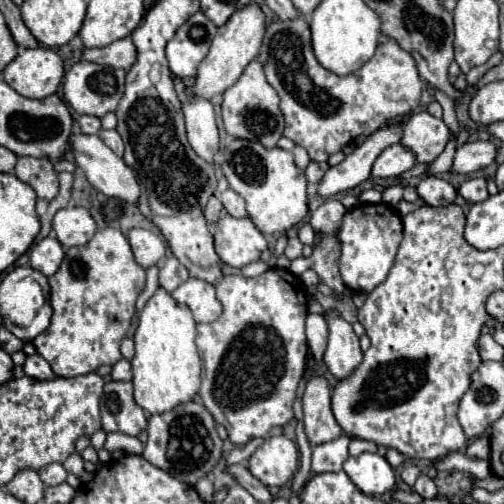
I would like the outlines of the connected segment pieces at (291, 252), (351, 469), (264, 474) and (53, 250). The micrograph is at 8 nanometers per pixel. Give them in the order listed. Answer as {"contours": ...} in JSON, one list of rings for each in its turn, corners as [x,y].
{"contours":[[[[292,234],[292,236],[288,238],[288,246],[286,246],[286,252],[284,252],[284,254],[286,254],[290,260],[302,256],[302,242],[298,240],[296,234]]],[[[364,452],[360,456],[350,456],[344,462],[344,472],[356,484],[356,488],[370,496],[380,496],[394,490],[396,478],[394,468],[380,454]]],[[[284,434],[266,438],[250,456],[250,472],[266,486],[284,486],[298,472],[298,446]]],[[[48,236],[34,246],[30,254],[30,266],[42,272],[44,276],[52,276],[58,270],[62,258],[64,258],[64,250],[60,242],[54,236]]]]}

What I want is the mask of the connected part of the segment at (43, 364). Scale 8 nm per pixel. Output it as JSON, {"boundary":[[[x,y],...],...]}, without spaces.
{"boundary":[[[40,354],[26,356],[26,362],[24,362],[24,372],[26,372],[30,378],[40,378],[40,380],[54,378],[52,368],[48,366],[48,362],[46,362]]]}

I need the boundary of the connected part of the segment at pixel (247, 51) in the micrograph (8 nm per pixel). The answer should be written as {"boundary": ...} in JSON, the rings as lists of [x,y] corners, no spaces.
{"boundary":[[[250,2],[248,6],[236,10],[228,18],[228,22],[218,28],[218,34],[212,40],[210,52],[200,64],[192,92],[204,94],[204,98],[210,100],[212,96],[222,94],[228,86],[232,86],[232,82],[236,82],[236,78],[240,78],[244,66],[248,66],[248,62],[252,62],[258,56],[264,32],[266,32],[266,14],[260,10],[260,6],[256,2]]]}

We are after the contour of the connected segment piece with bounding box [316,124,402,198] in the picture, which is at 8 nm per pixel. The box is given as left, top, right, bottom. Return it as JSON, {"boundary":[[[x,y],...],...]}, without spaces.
{"boundary":[[[386,126],[376,130],[372,136],[368,136],[368,140],[360,146],[354,148],[352,154],[346,156],[344,162],[340,162],[338,166],[332,166],[326,170],[324,178],[320,180],[316,192],[318,196],[334,196],[338,192],[350,190],[358,184],[362,184],[364,180],[370,178],[370,170],[374,160],[380,156],[380,152],[392,144],[396,144],[402,136],[402,126]]]}

